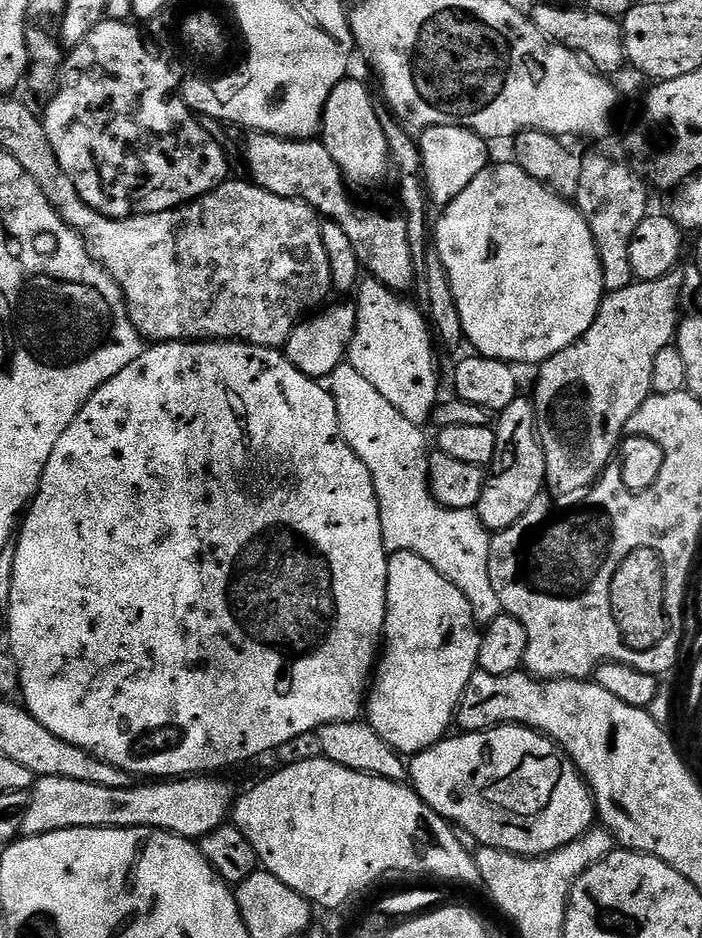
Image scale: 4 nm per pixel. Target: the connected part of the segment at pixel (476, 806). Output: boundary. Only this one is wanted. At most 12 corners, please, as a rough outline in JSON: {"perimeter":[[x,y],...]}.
{"perimeter":[[449,735],[410,787],[480,846],[545,856],[598,820],[549,736]]}

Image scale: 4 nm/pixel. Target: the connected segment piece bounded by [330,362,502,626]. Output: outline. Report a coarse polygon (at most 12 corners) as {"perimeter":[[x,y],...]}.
{"perimeter":[[347,362],[331,369],[340,433],[362,458],[388,553],[426,558],[502,615],[492,536],[428,488],[425,429]]}

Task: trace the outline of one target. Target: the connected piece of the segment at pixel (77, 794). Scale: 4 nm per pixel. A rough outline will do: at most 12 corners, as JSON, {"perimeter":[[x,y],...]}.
{"perimeter":[[42,776],[24,836],[157,828],[196,842],[225,823],[220,778],[115,788]]}

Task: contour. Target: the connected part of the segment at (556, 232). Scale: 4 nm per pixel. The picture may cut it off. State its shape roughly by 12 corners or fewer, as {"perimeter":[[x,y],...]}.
{"perimeter":[[515,162],[434,224],[486,359],[539,366],[606,295],[586,218]]}

